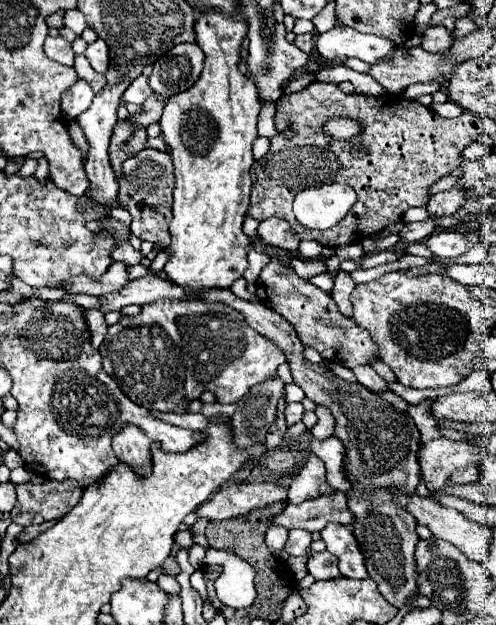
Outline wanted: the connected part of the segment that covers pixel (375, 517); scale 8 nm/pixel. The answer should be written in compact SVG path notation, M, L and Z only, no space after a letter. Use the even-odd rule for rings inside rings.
M148 275L136 281L130 281L122 291L114 291L104 295L102 311L118 311L126 305L146 305L158 299L202 299L206 303L220 301L232 309L238 309L242 317L248 321L252 329L260 335L268 337L276 345L284 349L284 355L290 363L290 371L294 375L294 383L302 387L306 397L310 397L316 405L324 405L332 411L336 419L334 435L340 437L346 447L344 455L344 475L348 481L356 481L356 489L348 493L348 509L352 509L354 523L352 533L358 541L360 551L364 553L368 575L376 581L382 597L388 597L392 605L406 605L414 597L418 597L418 569L414 561L414 549L420 541L416 535L416 521L406 509L400 509L396 501L392 501L392 489L400 489L400 493L414 493L420 483L416 451L420 443L420 431L416 429L412 417L406 411L400 411L386 403L384 399L370 393L360 383L346 383L334 373L326 371L322 365L312 365L302 359L302 343L296 337L296 331L284 317L276 315L264 303L252 303L236 297L230 289L210 289L204 297L188 297L180 285L172 285L166 279ZM304 367L308 369L304 373Z

